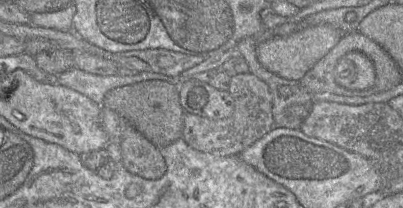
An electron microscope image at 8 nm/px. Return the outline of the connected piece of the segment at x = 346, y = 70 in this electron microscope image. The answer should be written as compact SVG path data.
M352 51L338 60L334 78L337 84L350 90L369 89L375 83L375 67L365 54Z

